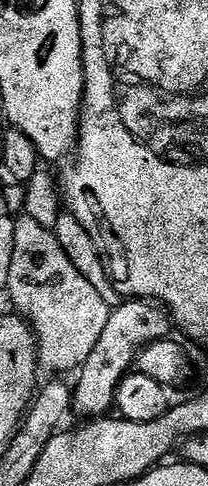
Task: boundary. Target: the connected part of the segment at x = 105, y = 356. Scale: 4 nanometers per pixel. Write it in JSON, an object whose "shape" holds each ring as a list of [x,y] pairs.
{"shape":[[[128,298],[117,308],[111,309],[109,322],[102,332],[94,350],[78,369],[76,384],[72,393],[72,403],[75,411],[81,412],[84,418],[100,418],[111,413],[114,408],[116,391],[120,379],[127,376],[135,365],[136,354],[145,344],[152,344],[155,340],[165,339],[168,331],[173,331],[172,317],[163,307],[147,300]]]}

